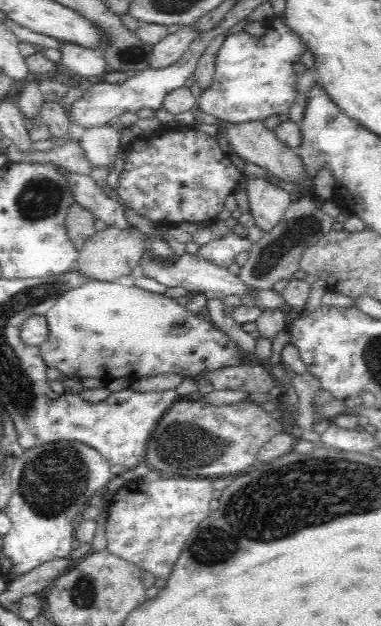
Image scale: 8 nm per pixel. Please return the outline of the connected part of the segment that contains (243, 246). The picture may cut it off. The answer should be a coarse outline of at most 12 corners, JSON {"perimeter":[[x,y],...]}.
{"perimeter":[[229,231],[202,245],[197,254],[228,268],[253,245]]}

